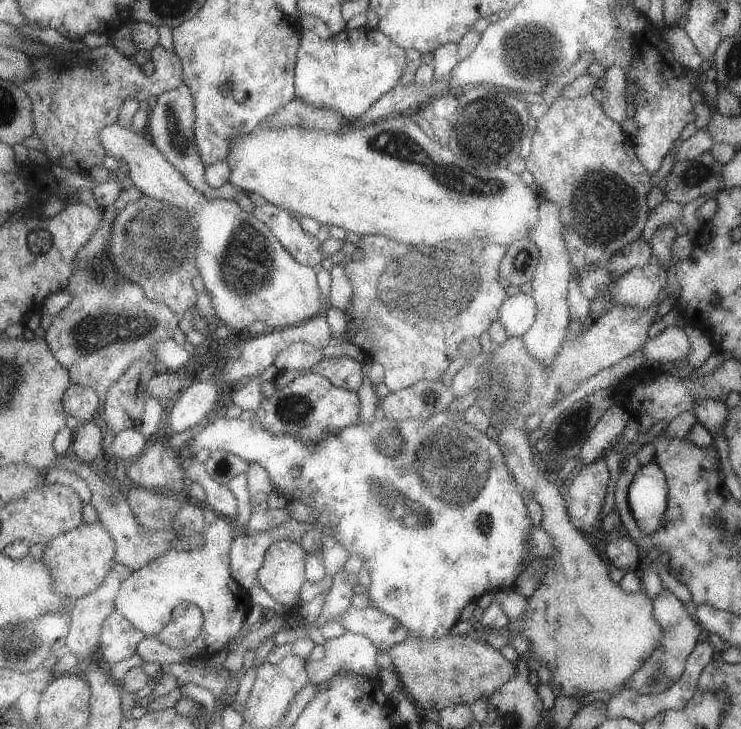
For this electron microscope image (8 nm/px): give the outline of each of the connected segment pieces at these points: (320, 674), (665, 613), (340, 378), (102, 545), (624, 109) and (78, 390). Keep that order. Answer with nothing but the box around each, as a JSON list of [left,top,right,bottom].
[[309,631,384,686],[624,589,700,695],[313,356,366,392],[44,520,118,601],[600,67,631,124],[65,385,102,423]]

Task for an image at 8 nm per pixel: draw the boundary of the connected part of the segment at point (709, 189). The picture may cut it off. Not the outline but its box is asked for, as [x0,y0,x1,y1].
[663,151,721,205]

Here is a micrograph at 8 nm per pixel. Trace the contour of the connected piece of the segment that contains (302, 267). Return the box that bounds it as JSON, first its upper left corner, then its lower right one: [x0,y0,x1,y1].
[101,123,333,330]

